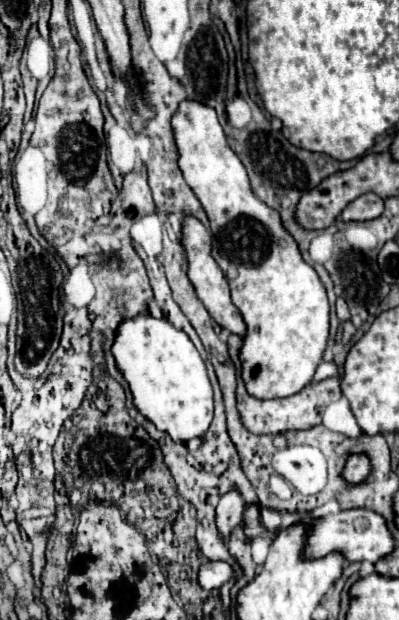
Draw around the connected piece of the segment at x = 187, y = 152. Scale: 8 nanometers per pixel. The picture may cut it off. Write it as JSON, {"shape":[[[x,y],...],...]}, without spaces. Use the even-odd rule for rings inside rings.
{"shape":[[[184,100],[180,102],[176,114],[172,116],[172,132],[178,148],[178,166],[188,182],[188,186],[196,192],[198,200],[202,202],[212,230],[212,258],[222,268],[224,276],[228,278],[232,302],[240,310],[242,320],[246,324],[246,336],[242,338],[240,348],[240,362],[242,362],[242,380],[250,396],[256,398],[286,398],[300,392],[306,384],[310,384],[316,366],[322,360],[326,342],[328,342],[328,328],[330,328],[330,304],[326,298],[326,290],[312,266],[302,260],[302,254],[284,232],[280,224],[280,216],[276,210],[268,208],[252,190],[248,174],[228,146],[226,134],[218,122],[216,110],[198,100]],[[280,242],[286,242],[282,246]]]}

